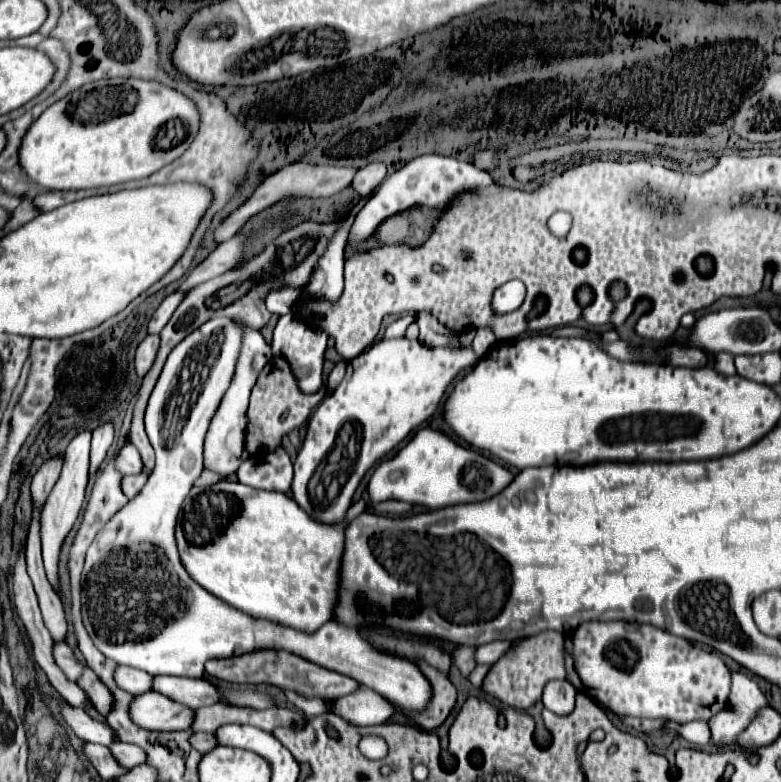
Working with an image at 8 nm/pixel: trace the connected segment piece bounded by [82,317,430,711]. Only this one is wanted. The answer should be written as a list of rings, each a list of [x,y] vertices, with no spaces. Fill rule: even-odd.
[[[220,317],[210,319],[196,331],[192,331],[180,345],[172,349],[162,375],[150,395],[146,409],[146,433],[156,451],[156,467],[148,477],[140,493],[123,507],[102,527],[94,543],[88,549],[86,565],[82,571],[82,617],[84,625],[94,641],[94,645],[120,665],[136,667],[152,675],[176,675],[176,677],[202,677],[204,665],[210,659],[226,659],[244,653],[252,653],[262,647],[280,647],[304,659],[312,659],[316,665],[330,671],[348,675],[368,689],[392,699],[408,711],[422,711],[430,701],[430,685],[426,677],[408,659],[396,657],[392,653],[376,651],[360,631],[340,623],[328,621],[314,633],[302,633],[280,623],[266,619],[248,617],[244,611],[224,603],[222,599],[200,587],[184,569],[180,553],[176,547],[176,521],[186,495],[190,493],[194,481],[200,477],[202,465],[202,445],[208,425],[218,411],[218,405],[230,387],[236,371],[236,361],[242,347],[244,327],[238,321]]]

